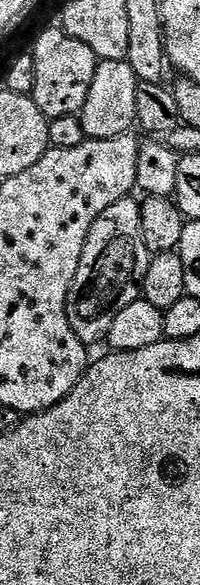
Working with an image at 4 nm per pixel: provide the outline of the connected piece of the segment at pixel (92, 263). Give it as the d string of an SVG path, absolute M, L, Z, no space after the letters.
M129 196L118 200L118 204L110 204L110 208L94 220L94 228L90 228L74 284L68 293L70 328L74 328L74 336L89 348L95 347L95 342L103 343L118 312L142 297L142 283L150 255L142 240L140 202L134 199Z

